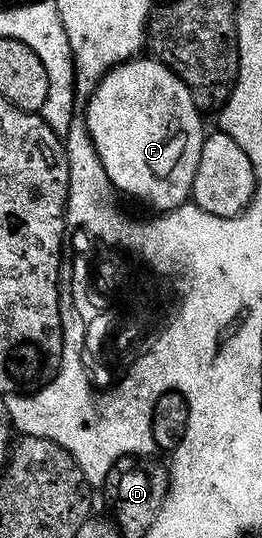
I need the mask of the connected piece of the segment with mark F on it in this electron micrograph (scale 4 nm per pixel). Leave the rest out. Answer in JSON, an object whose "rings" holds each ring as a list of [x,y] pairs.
{"rings":[[[138,55],[131,60],[123,61],[121,65],[116,66],[116,68],[111,69],[109,73],[105,73],[102,76],[102,81],[94,88],[94,94],[92,94],[89,101],[85,102],[84,109],[86,109],[86,114],[84,114],[84,120],[86,129],[90,132],[90,138],[94,140],[100,163],[115,190],[119,194],[131,193],[132,196],[139,197],[140,200],[147,201],[150,205],[155,205],[155,210],[165,211],[175,209],[178,205],[187,204],[191,200],[194,191],[194,180],[196,179],[196,163],[200,163],[200,151],[202,150],[202,138],[204,136],[204,128],[202,129],[203,114],[195,107],[188,87],[167,65],[163,65],[161,61],[153,56],[142,56]]]}

